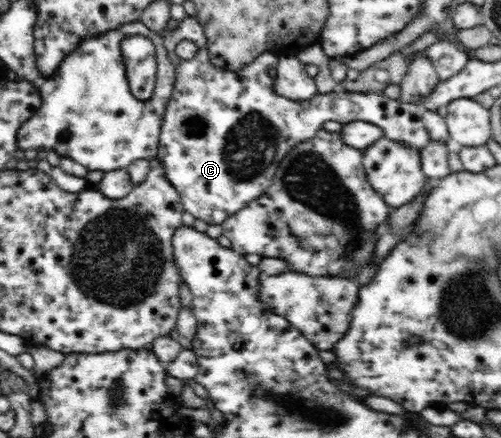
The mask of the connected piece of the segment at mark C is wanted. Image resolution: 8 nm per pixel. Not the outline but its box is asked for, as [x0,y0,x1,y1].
[156,16,431,225]

